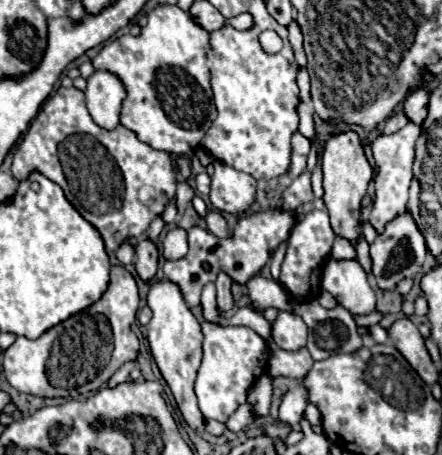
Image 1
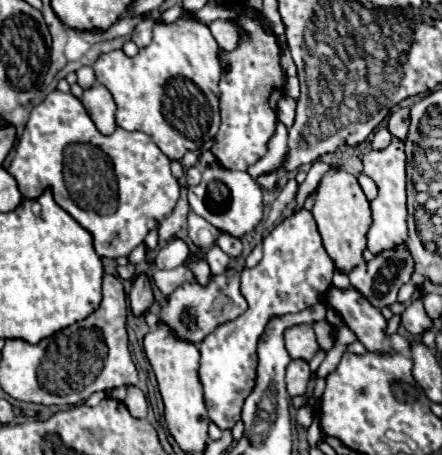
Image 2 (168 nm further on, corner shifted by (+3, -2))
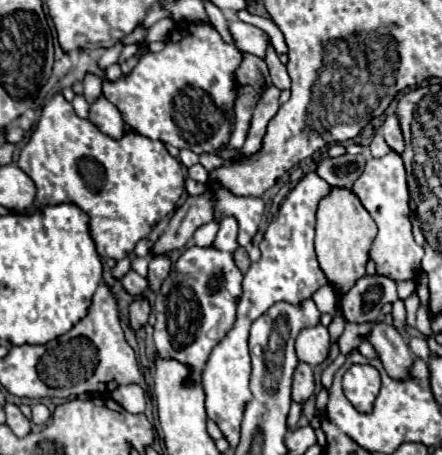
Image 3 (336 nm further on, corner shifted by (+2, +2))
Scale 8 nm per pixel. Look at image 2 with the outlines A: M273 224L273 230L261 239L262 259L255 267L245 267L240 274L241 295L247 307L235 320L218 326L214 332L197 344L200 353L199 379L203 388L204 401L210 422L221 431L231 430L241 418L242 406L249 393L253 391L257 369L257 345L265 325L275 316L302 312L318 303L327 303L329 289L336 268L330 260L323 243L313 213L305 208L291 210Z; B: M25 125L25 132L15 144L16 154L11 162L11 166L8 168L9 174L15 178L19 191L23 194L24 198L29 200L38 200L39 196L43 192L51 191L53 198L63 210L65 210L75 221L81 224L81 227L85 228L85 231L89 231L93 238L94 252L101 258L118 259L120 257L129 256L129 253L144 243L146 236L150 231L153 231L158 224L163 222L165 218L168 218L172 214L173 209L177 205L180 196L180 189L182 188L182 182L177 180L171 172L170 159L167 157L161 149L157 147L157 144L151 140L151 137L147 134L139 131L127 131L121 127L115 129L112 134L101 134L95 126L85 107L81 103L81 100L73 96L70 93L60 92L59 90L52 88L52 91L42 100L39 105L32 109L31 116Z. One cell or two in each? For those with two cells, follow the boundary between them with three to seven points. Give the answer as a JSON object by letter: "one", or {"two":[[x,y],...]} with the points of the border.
{"A":"one","B":"one"}

